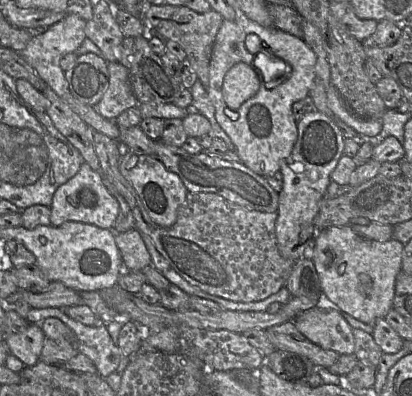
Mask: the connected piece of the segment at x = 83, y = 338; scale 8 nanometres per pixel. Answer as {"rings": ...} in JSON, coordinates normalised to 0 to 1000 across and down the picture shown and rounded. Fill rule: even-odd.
{"rings":[[[75,778],[66,811],[100,816],[117,801],[133,801],[160,818],[180,841],[182,876],[189,889],[214,899],[233,922],[235,942],[257,955],[286,927],[299,894],[274,864],[252,816],[214,823],[163,795],[150,778]]]}

